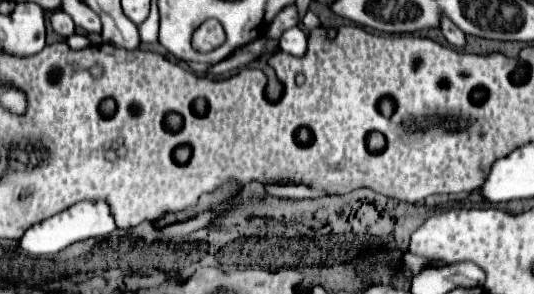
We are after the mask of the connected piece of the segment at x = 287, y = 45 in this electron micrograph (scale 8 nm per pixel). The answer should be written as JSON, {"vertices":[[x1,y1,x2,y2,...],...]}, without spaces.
{"vertices":[[291,27,279,37,279,49,301,57,301,53,307,49,307,35,299,27]]}

